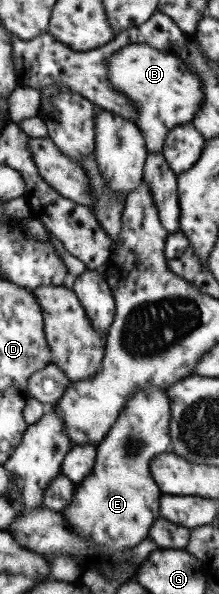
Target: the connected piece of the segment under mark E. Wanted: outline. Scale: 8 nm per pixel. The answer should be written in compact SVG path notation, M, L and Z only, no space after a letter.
M140 387L128 397L124 409L106 437L97 444L97 455L92 472L75 484L74 495L68 507L62 510L68 527L78 536L90 540L100 550L112 555L115 550L133 549L148 538L150 526L161 517L160 500L163 492L150 472L150 462L158 454L170 452L170 397L165 388Z

